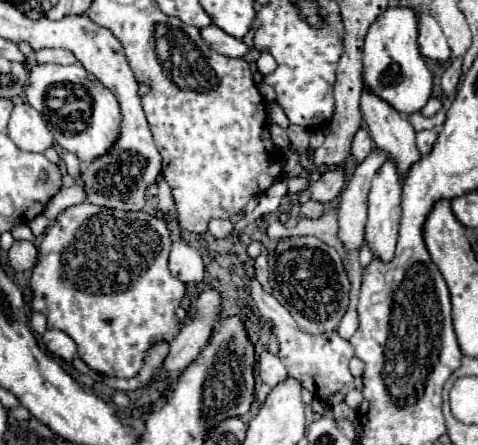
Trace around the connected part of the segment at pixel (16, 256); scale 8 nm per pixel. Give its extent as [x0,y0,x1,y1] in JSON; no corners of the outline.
[8,241,38,271]

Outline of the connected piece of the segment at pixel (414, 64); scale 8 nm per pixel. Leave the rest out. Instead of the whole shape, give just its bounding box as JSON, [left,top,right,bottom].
[362,7,432,113]

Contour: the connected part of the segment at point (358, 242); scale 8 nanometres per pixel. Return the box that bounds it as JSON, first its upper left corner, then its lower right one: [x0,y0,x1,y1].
[338,153,386,253]

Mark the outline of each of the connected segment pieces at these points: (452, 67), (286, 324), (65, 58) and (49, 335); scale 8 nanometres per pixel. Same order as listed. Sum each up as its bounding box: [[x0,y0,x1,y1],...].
[[440,57,462,97],[250,279,354,407],[36,49,76,65],[42,329,76,361]]

